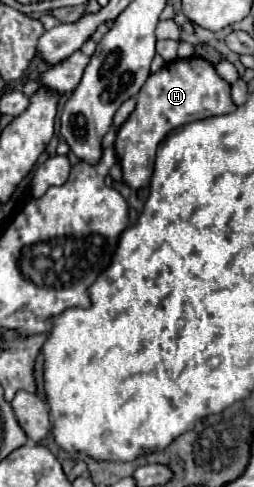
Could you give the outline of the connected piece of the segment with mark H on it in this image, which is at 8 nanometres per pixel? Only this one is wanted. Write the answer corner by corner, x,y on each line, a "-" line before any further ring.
200,57
174,59
158,73
152,73
138,93
138,105
126,123
118,129
116,155
122,165
122,181
132,189
146,189
154,171
158,143
176,127
190,121
232,113
236,105
230,99
230,85
218,77
214,65

